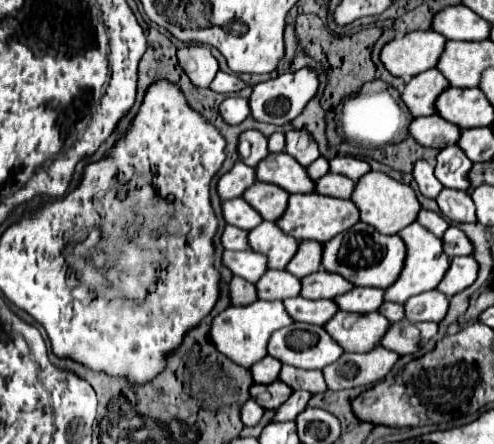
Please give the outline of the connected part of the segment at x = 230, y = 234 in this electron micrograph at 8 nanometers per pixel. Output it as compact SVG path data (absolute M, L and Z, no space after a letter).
M226 226L224 234L222 234L222 246L226 250L250 250L246 234L248 234L248 230Z

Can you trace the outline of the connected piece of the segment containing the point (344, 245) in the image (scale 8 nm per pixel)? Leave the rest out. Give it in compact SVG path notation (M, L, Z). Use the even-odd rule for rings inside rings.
M358 222L348 232L334 236L324 244L322 266L328 272L342 274L354 286L376 286L388 288L398 280L398 272L402 272L402 260L406 260L406 246L398 234L384 236L374 226Z

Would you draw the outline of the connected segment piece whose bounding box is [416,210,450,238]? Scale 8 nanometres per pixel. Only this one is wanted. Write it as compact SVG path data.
M420 210L418 218L416 218L424 228L428 228L432 234L436 234L438 238L442 236L442 232L446 232L446 228L450 226L440 214L436 212L430 212L430 210Z

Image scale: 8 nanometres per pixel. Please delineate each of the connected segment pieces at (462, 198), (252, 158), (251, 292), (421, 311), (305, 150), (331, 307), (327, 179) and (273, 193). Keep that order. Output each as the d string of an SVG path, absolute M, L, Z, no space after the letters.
M444 188L436 198L442 214L452 222L476 222L474 200L470 200L468 192Z
M258 130L242 132L240 142L250 144L250 154L248 154L248 158L244 158L244 164L248 164L248 166L258 166L258 162L264 160L266 154L270 154L268 152L268 138Z
M238 276L232 278L230 282L230 292L232 292L232 304L234 306L248 306L252 302L258 300L258 290L254 284L250 284L248 280L242 280Z
M430 290L412 296L404 306L406 306L406 320L410 322L424 322L424 320L440 322L450 308L450 298L438 290Z
M302 130L286 132L286 152L294 156L302 166L310 166L316 158L320 158L318 144L314 144L314 138Z
M302 296L298 298L288 298L284 300L286 312L296 322L308 322L308 324L320 324L324 326L326 320L330 320L340 308L334 300L306 300Z
M326 174L316 182L316 192L334 196L334 198L350 198L356 188L356 182L342 174Z
M256 182L250 186L244 196L242 196L250 206L254 206L264 220L280 220L282 214L288 208L288 198L290 194L276 184L266 184L266 182Z

